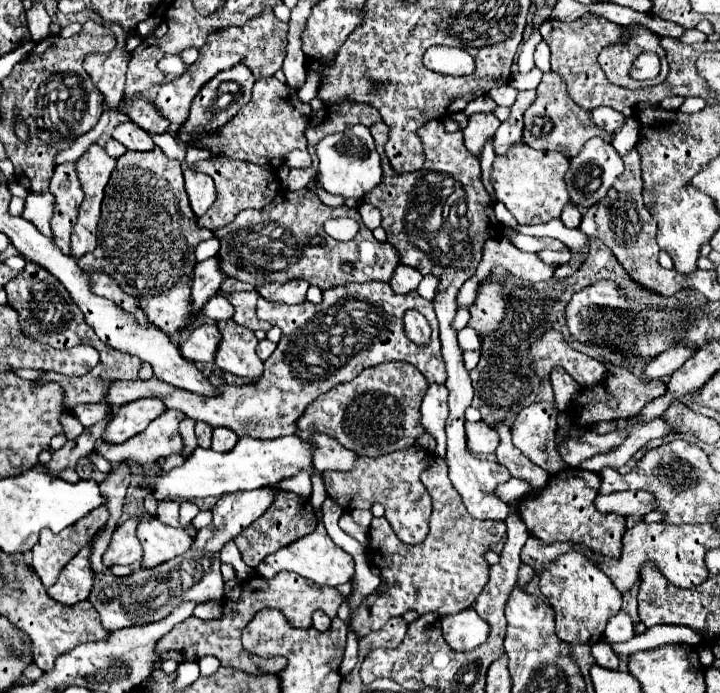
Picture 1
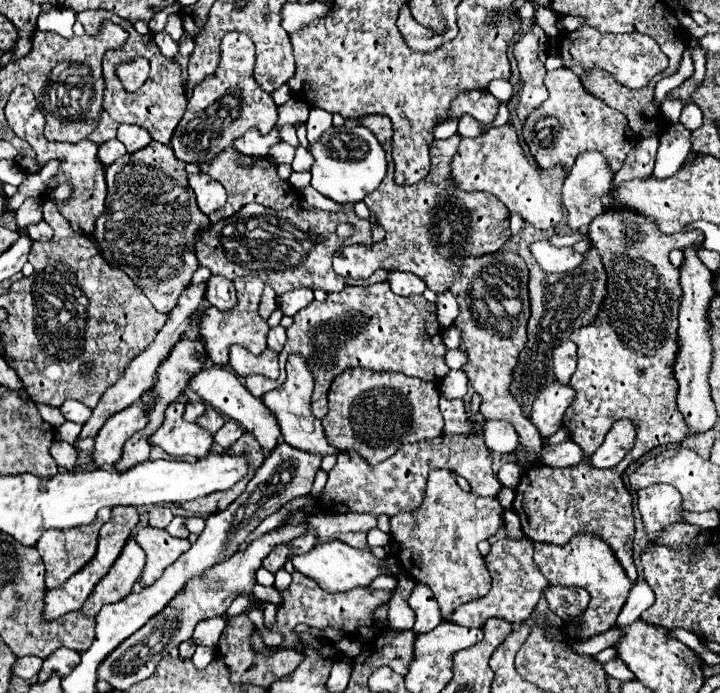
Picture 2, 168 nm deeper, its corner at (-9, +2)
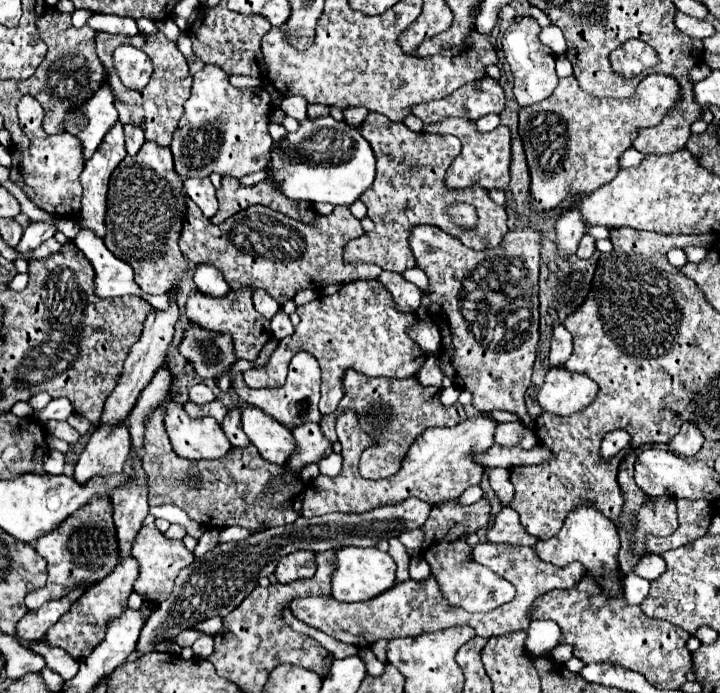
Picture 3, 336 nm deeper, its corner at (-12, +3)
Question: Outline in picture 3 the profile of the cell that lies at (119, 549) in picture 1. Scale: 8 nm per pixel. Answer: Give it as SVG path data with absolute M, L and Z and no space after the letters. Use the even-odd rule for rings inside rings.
M132 556L124 558L104 580L100 580L96 586L90 588L90 592L86 592L48 632L46 632L46 640L50 646L60 646L64 648L68 654L72 654L76 660L86 658L92 648L104 638L104 628L106 622L110 618L120 616L120 612L126 608L128 596L132 592L132 586L138 578L140 566L136 564L136 560Z

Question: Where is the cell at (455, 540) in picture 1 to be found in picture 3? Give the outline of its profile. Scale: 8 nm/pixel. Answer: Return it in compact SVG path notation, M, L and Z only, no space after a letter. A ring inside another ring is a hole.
M486 498L478 500L476 504L462 506L456 500L444 500L444 504L434 504L428 520L422 524L424 530L424 544L422 544L422 558L430 564L432 576L436 578L444 598L452 606L460 606L468 612L488 612L494 610L514 598L514 586L496 576L490 568L480 566L472 560L472 546L468 544L468 536L476 534L480 528L490 524L492 506Z

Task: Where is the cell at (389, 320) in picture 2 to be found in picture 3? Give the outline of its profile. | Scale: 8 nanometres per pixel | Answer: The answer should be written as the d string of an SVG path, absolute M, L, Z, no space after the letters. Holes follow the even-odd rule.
M356 280L348 286L344 284L332 296L318 296L316 300L298 306L300 324L294 334L278 344L268 366L264 370L250 368L244 372L244 382L252 388L272 388L284 386L286 368L290 358L298 350L310 352L320 362L322 370L322 400L320 412L330 414L342 400L342 376L348 368L362 372L366 376L390 376L390 378L412 378L420 372L426 358L420 346L408 334L410 326L418 324L418 316L410 312L400 312L388 288L380 280Z

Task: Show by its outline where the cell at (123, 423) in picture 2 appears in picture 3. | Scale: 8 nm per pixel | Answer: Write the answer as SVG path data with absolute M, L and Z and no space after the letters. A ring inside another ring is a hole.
M102 424L98 426L84 452L78 458L74 478L84 484L92 476L108 476L112 472L120 472L124 462L130 458L130 432L124 424Z

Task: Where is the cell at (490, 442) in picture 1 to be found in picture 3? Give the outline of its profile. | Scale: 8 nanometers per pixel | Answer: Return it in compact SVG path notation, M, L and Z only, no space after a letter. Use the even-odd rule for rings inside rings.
M520 422L498 424L494 440L500 446L520 446L520 448L526 448L526 450L530 450L538 444L538 438L532 432L528 432Z

